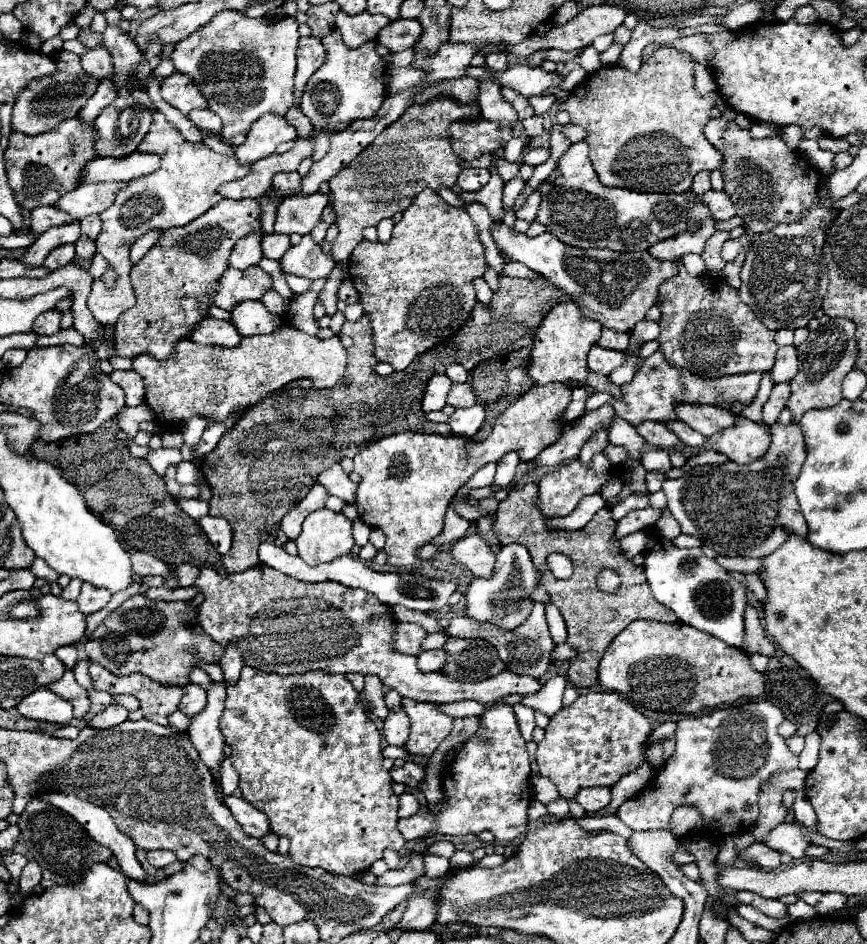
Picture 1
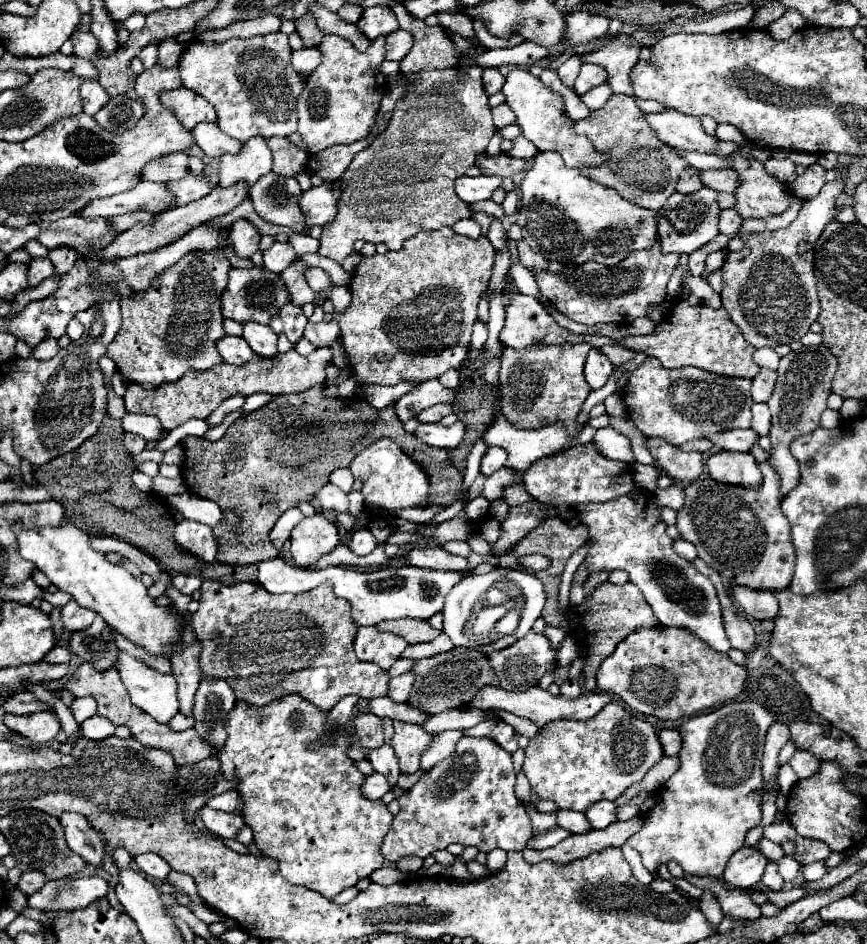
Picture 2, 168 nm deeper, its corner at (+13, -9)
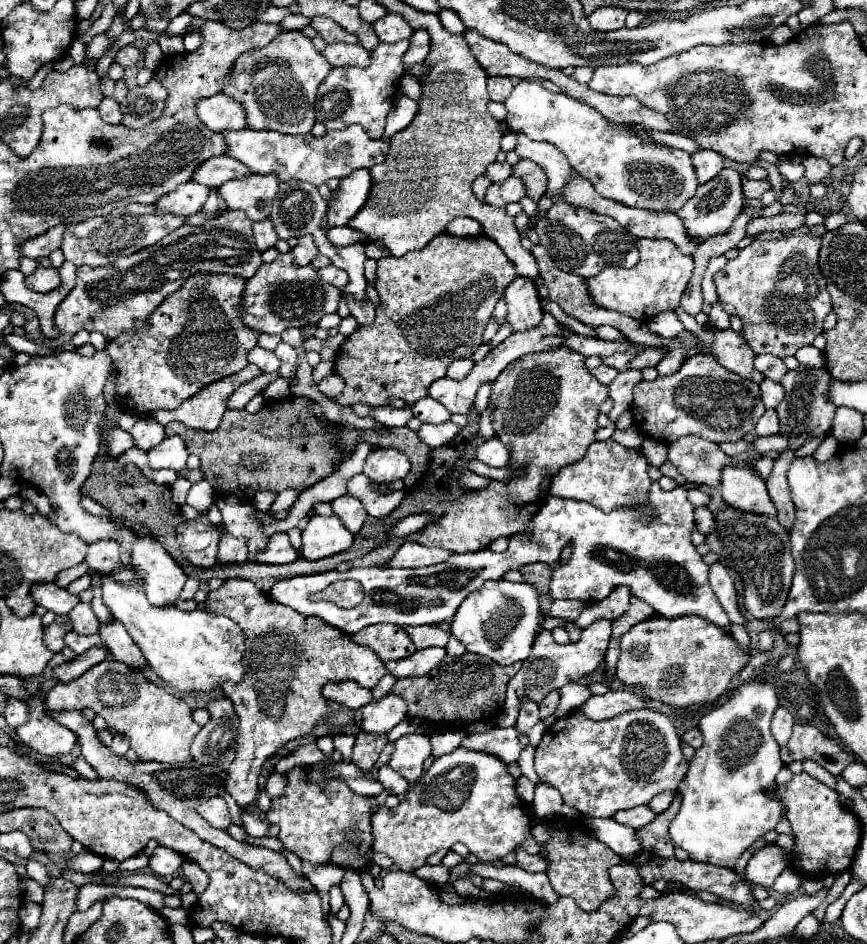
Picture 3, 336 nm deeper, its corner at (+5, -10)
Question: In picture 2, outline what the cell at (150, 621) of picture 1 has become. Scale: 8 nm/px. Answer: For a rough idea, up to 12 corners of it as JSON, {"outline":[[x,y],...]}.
{"outline":[[101,616],[73,632],[71,652],[99,670],[113,666],[119,648]]}

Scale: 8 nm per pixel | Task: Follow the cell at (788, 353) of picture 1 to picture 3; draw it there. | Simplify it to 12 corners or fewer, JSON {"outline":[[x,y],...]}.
{"outline":[[763,379],[761,399],[767,409],[783,399],[781,383]]}

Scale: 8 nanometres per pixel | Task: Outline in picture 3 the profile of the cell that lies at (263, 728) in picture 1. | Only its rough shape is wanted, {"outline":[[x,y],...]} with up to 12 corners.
{"outline":[[289,769],[267,821],[313,867],[359,873],[375,797]]}

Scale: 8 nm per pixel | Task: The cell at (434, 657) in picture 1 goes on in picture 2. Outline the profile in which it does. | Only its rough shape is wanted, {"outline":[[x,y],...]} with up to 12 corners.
{"outline":[[413,674],[389,680],[389,696],[397,704],[407,702]]}

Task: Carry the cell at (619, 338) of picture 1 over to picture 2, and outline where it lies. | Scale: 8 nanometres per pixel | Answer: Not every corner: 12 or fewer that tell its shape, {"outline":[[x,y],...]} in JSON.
{"outline":[[603,346],[601,352],[621,366],[635,358],[635,352],[623,346]]}

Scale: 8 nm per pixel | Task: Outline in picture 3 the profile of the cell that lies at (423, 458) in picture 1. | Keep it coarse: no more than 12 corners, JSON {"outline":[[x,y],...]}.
{"outline":[[375,449],[363,473],[371,481],[393,483],[411,471],[399,449]]}

